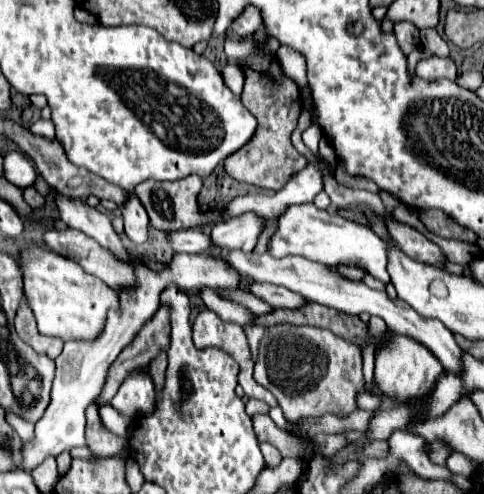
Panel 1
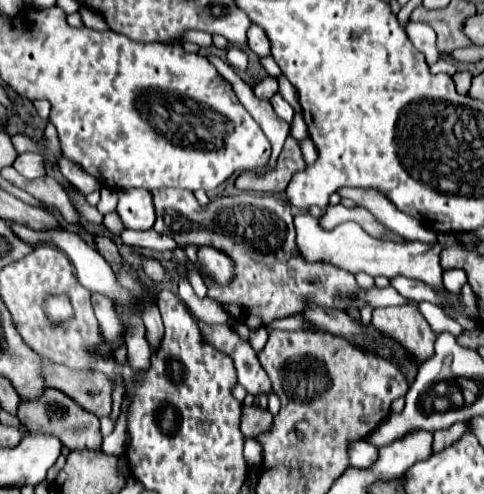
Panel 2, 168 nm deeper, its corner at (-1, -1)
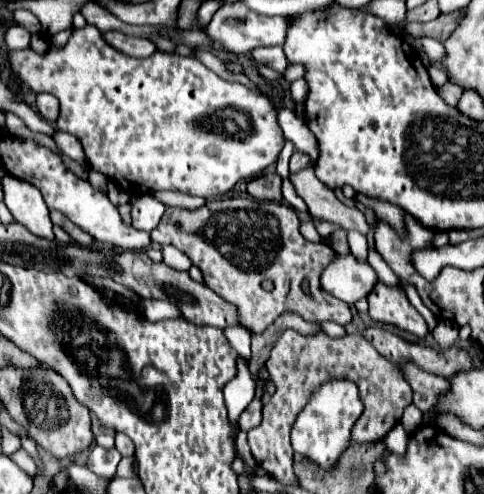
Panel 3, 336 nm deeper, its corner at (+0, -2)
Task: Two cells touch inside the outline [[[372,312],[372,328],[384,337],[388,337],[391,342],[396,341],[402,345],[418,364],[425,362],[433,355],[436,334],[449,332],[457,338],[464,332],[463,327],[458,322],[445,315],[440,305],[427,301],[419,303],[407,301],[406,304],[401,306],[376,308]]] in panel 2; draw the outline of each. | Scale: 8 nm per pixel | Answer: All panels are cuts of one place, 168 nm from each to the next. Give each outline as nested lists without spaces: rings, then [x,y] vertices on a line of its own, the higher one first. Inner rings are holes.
[[[407,301],[401,306],[376,308],[372,311],[371,325],[391,342],[402,345],[420,364],[433,355],[436,334],[417,305],[418,302]]]
[[[423,301],[418,303],[417,308],[419,308],[419,312],[421,312],[425,320],[427,320],[427,324],[430,325],[430,328],[435,334],[449,332],[457,338],[464,332],[463,327],[461,327],[458,322],[455,322],[453,318],[445,315],[440,305]]]

